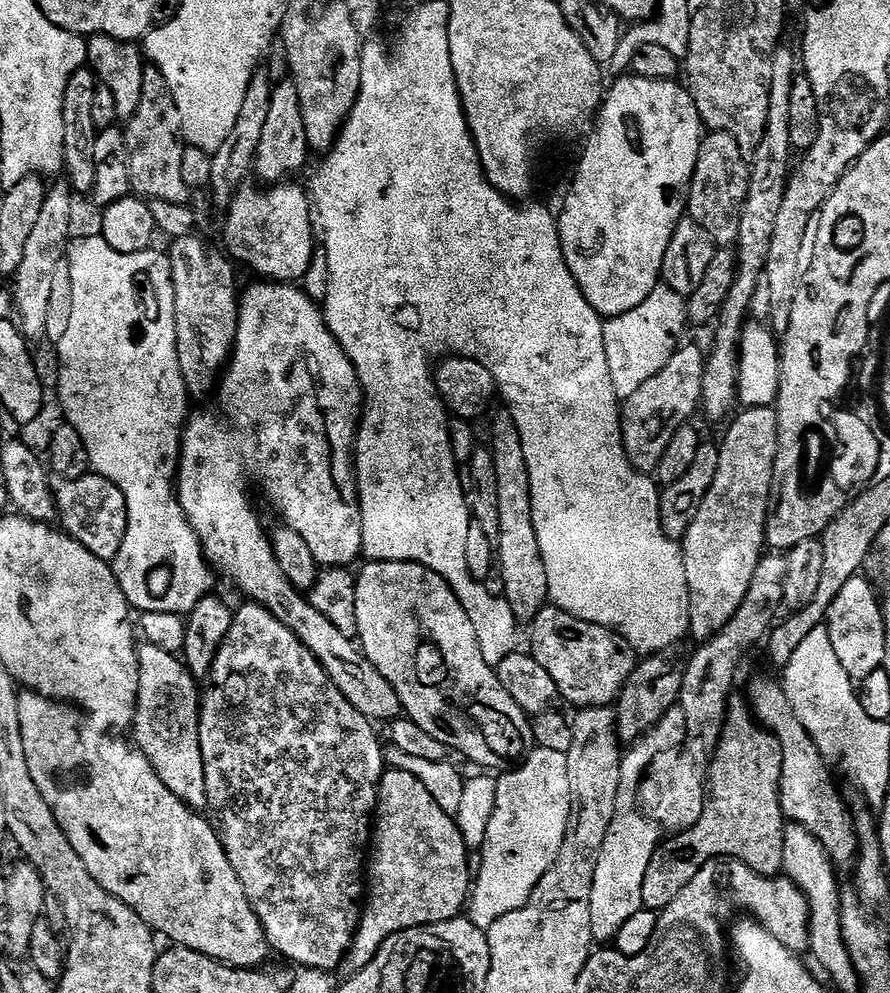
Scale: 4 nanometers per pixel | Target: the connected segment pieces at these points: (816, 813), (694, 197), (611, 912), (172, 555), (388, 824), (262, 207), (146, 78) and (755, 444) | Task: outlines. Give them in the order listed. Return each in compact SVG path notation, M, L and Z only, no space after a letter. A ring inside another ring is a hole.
M756 680L746 691L746 699L752 715L768 731L774 733L782 746L782 778L780 779L780 805L791 823L802 826L818 838L828 851L833 865L851 865L858 855L856 830L853 817L840 798L840 792L832 781L833 769L826 763L823 754L814 746L814 738L806 734L802 722L794 714L783 687L772 680Z
M709 131L701 140L698 162L694 166L694 178L688 188L686 212L691 220L702 226L702 230L706 230L706 234L710 234L710 238L716 241L717 245L732 246L738 238L738 222L742 222L742 206L746 206L749 167L749 161L742 156L738 142L730 134Z
M674 706L665 714L657 724L648 732L644 733L639 740L631 745L632 748L620 757L620 789L618 790L618 802L616 803L616 817L610 822L610 830L602 842L602 850L598 854L598 866L594 870L594 886L590 894L590 926L592 927L593 941L608 940L615 941L618 930L626 924L626 918L638 914L644 908L642 902L642 878L646 878L646 866L650 866L650 858L654 858L656 849L662 843L662 829L643 811L637 810L636 791L640 788L640 779L644 771L651 766L652 760L659 758L663 752L675 753L680 745L684 743L686 736L686 714L682 714L679 706Z
M93 234L85 240L71 241L66 252L70 266L70 282L74 286L74 311L70 317L70 326L59 341L60 352L60 403L63 405L67 423L82 434L86 442L86 454L90 454L91 471L106 478L122 490L126 498L126 538L122 538L122 550L110 561L112 572L122 586L122 594L137 613L165 612L187 617L190 608L180 604L180 596L199 598L213 591L212 576L214 569L204 559L204 548L200 545L200 535L192 528L188 515L182 510L178 495L178 473L180 471L180 441L184 434L184 425L190 415L190 397L188 387L182 378L182 366L178 366L178 346L176 345L176 327L174 326L174 282L172 267L163 251L149 250L138 254L118 254L99 235ZM132 272L148 272L154 288L160 298L160 328L150 326L146 338L136 346L130 330L130 306L128 298L132 296L128 286ZM159 568L168 568L172 577L168 580L168 589L161 600L152 597L152 588L148 579Z
M389 767L385 771L384 776L380 779L380 793L376 799L376 810L374 813L374 831L370 837L370 859L366 864L366 899L362 904L360 913L360 925L356 928L356 937L352 939L352 944L348 947L348 952L344 956L342 972L345 977L353 976L356 972L360 972L366 966L370 966L370 962L374 958L374 954L378 954L378 950L382 946L382 942L386 942L386 938L390 938L394 934L398 934L402 930L410 930L418 926L426 926L427 924L437 924L438 922L446 922L452 920L455 916L461 915L465 911L470 889L474 883L473 869L468 869L468 856L470 850L466 846L466 842L462 838L462 834L458 830L453 816L442 810L434 802L434 798L430 796L426 787L413 774L407 773L406 770L400 770Z
M281 182L255 188L245 183L226 209L224 244L233 261L245 264L257 272L257 277L278 284L296 284L312 268L312 251L317 251L318 240L312 237L314 205L309 193L296 182Z
M154 66L145 67L142 74L142 102L138 110L126 121L123 129L128 147L129 189L135 195L151 202L161 200L181 206L187 205L188 180L184 177L184 148L180 130L180 115L166 78Z
M772 406L744 408L741 413L722 439L718 474L714 474L714 482L682 541L686 586L690 590L690 636L696 642L709 640L726 626L726 622L730 622L738 606L742 606L750 590L754 570L758 570L760 557L766 552L764 527L768 521L768 499L772 493L774 458L778 450L778 418Z

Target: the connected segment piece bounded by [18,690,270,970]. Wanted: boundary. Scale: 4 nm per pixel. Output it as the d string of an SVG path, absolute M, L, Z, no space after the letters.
M24 690L19 695L18 726L22 726L22 750L26 750L26 766L30 766L30 778L34 778L34 784L38 786L42 798L46 798L46 802L52 808L54 818L62 826L70 846L74 846L78 858L82 858L86 870L90 870L90 878L94 878L94 882L98 882L98 886L102 886L102 890L106 890L110 894L114 894L114 898L126 902L126 906L134 909L138 918L142 918L142 922L146 922L153 933L159 934L161 937L164 935L173 945L189 948L198 954L206 954L210 959L228 964L232 968L256 970L267 965L264 963L268 960L268 952L270 953L268 936L264 933L264 927L258 914L252 909L252 903L246 898L246 890L242 886L234 866L230 866L230 858L211 823L205 817L203 820L200 817L203 815L199 811L189 808L174 794L170 794L170 790L166 790L166 782L162 782L162 778L158 778L154 766L150 766L144 753L134 750L129 741L128 745L126 741L119 740L116 736L108 737L103 732L105 729L95 719L89 718L81 709L71 703L41 696L35 690Z

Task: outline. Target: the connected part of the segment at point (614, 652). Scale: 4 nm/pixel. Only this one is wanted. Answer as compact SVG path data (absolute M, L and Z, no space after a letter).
M546 606L530 621L532 628L532 645L530 651L534 659L550 673L554 678L554 686L558 686L560 699L566 705L573 704L573 709L579 710L590 707L609 706L619 697L620 689L630 678L630 674L636 669L638 653L631 648L617 632L611 632L597 624L586 622L582 618L574 618L569 612L563 612L561 608Z

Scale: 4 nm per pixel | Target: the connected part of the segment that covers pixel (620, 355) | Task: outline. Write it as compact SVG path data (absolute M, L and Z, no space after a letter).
M659 283L642 302L642 306L634 306L621 316L609 316L604 320L604 345L606 346L606 366L610 366L610 382L614 382L616 395L627 398L642 386L642 382L650 382L654 374L670 362L670 358L678 350L676 332L686 328L688 324L688 306L685 297L678 295L666 283Z

